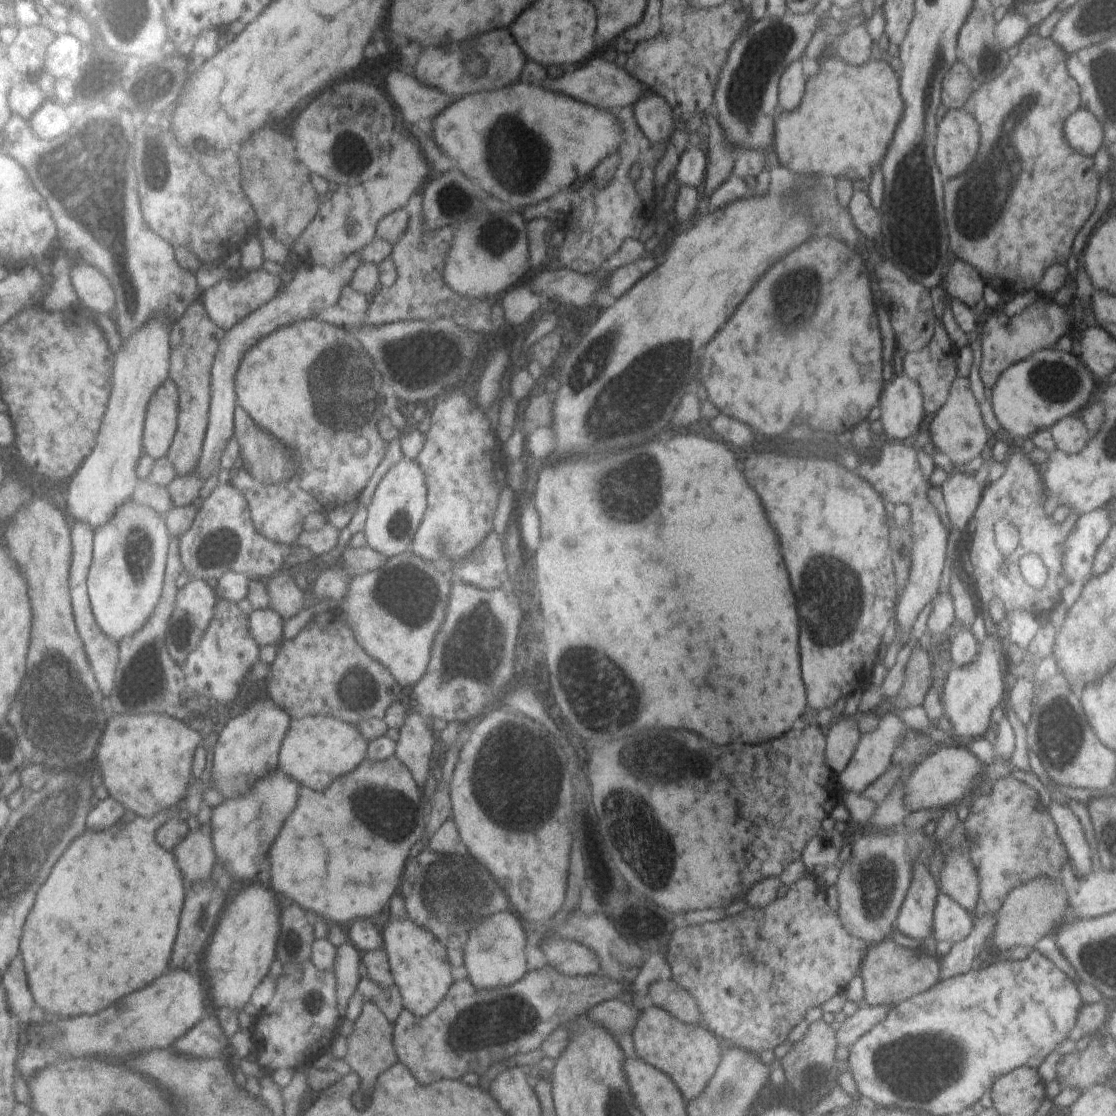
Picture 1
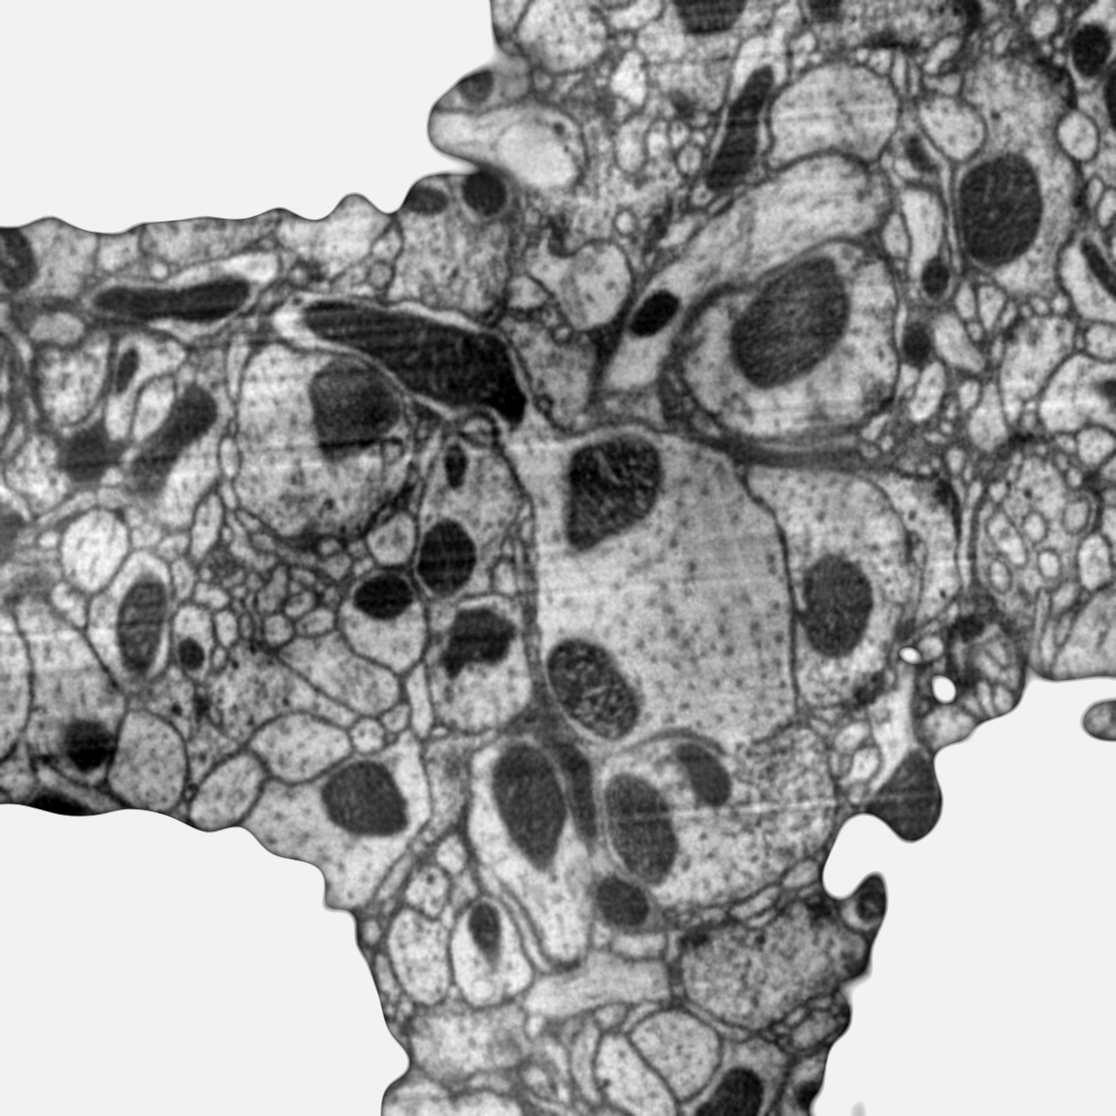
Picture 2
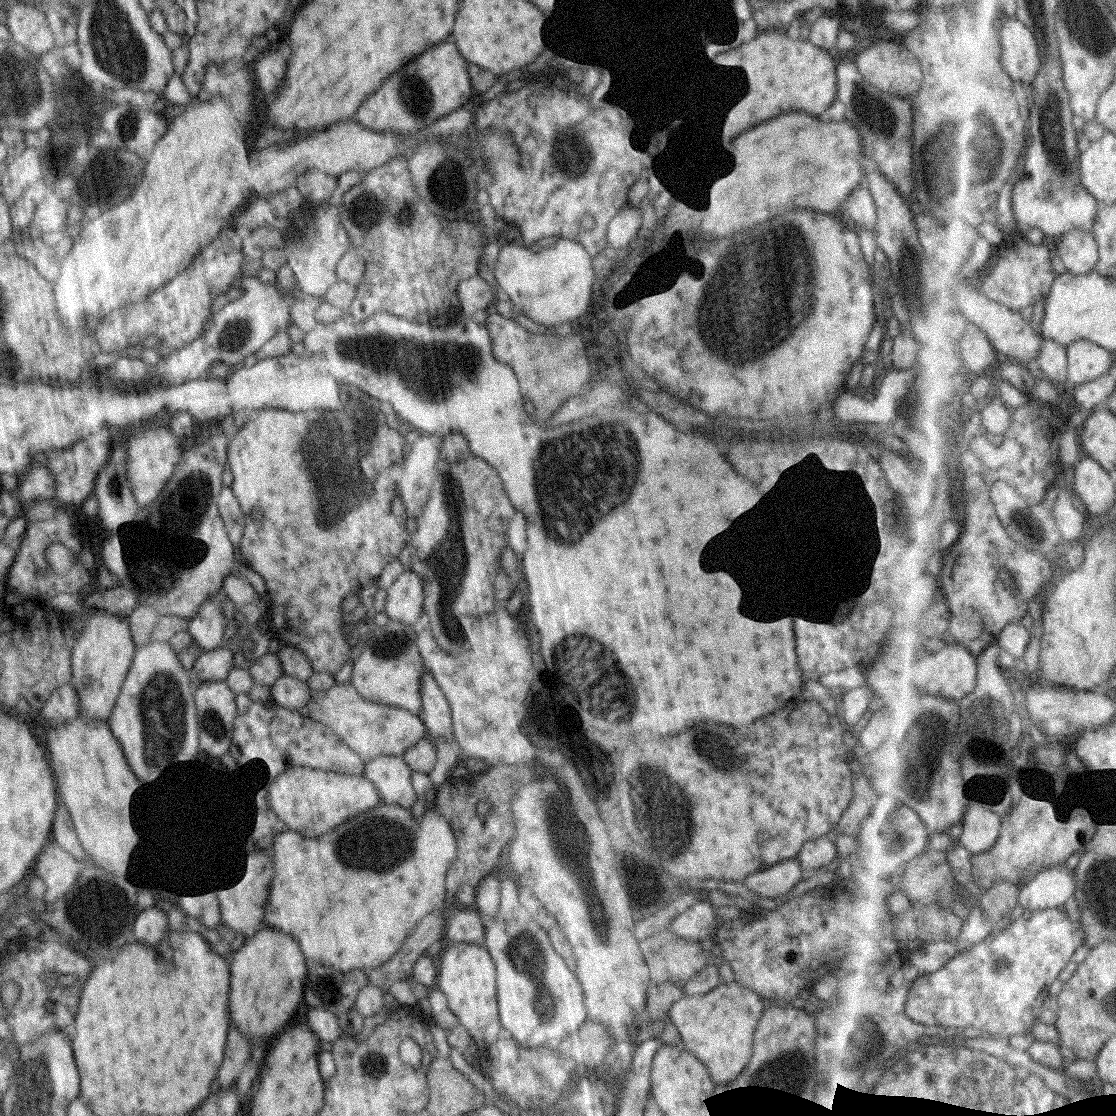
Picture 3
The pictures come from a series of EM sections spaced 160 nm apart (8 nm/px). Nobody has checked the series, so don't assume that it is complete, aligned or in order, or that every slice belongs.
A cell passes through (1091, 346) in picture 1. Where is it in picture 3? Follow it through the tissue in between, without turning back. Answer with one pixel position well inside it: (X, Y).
(1079, 248)

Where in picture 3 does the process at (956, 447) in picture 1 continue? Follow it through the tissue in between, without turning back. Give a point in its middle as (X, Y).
(977, 353)

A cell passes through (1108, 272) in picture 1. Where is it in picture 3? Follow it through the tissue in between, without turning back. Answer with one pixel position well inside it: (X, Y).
(1111, 170)

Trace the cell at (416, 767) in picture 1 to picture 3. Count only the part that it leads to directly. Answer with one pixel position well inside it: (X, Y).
(437, 712)

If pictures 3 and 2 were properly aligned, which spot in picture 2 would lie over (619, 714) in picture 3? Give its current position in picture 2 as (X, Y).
(611, 725)

